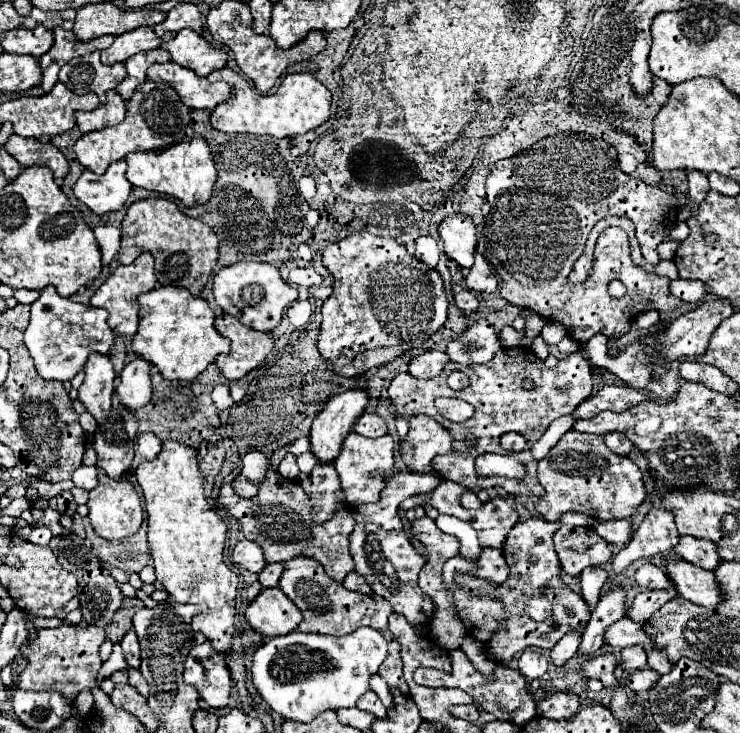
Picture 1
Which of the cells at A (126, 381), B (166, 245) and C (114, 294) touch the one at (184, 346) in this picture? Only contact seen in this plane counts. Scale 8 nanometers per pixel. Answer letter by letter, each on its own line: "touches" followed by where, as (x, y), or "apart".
A: touches (145, 358)
B: touches (180, 287)
C: touches (138, 308)

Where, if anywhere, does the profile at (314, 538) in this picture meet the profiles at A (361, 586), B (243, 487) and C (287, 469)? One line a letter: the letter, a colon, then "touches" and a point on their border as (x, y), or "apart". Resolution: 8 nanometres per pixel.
A: touches (346, 575)
B: touches (250, 483)
C: touches (284, 476)

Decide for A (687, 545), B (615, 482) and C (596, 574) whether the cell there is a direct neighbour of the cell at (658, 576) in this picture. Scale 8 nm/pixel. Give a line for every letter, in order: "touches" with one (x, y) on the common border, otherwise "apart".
A: apart
B: apart
C: apart

